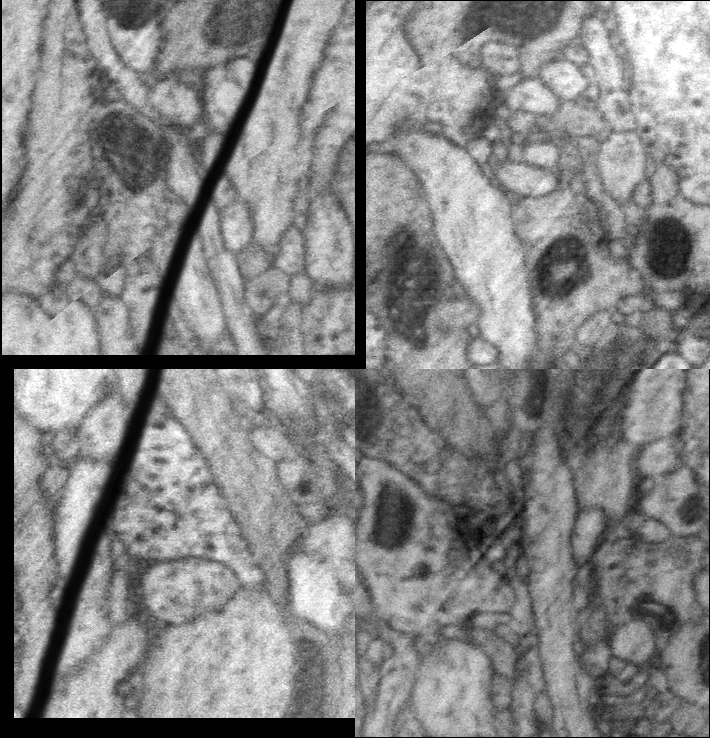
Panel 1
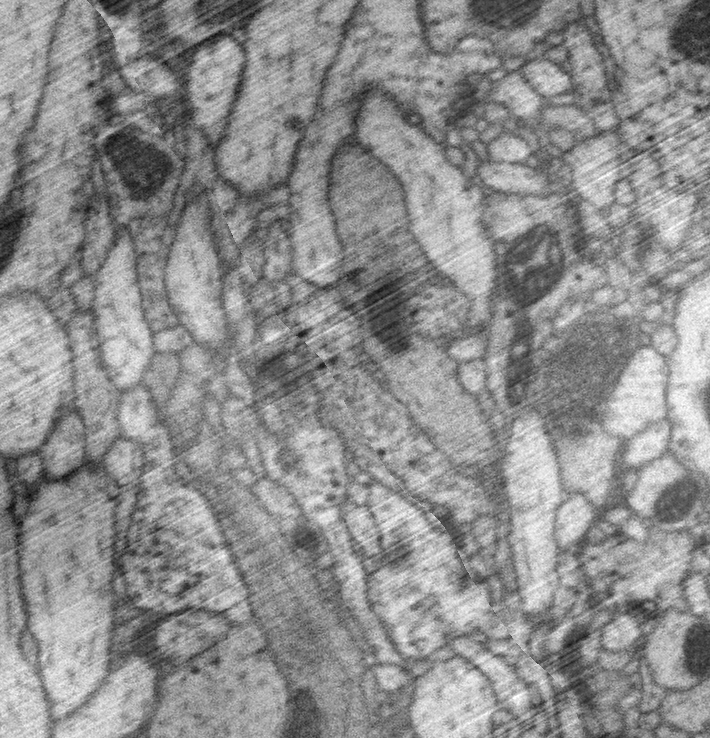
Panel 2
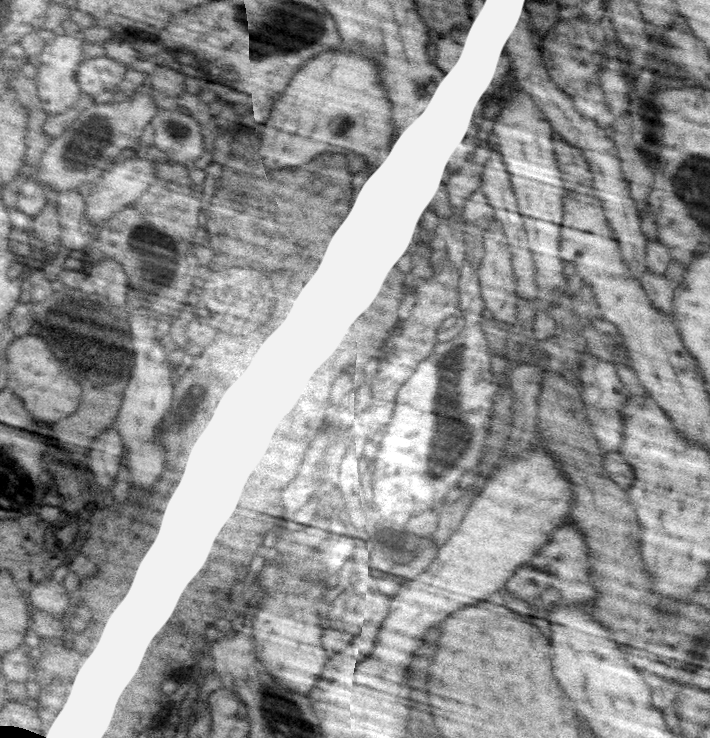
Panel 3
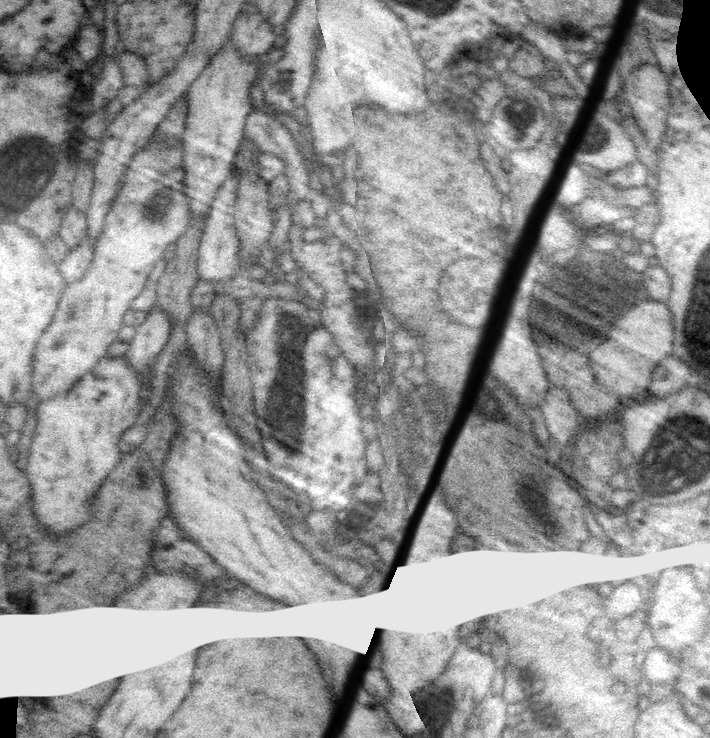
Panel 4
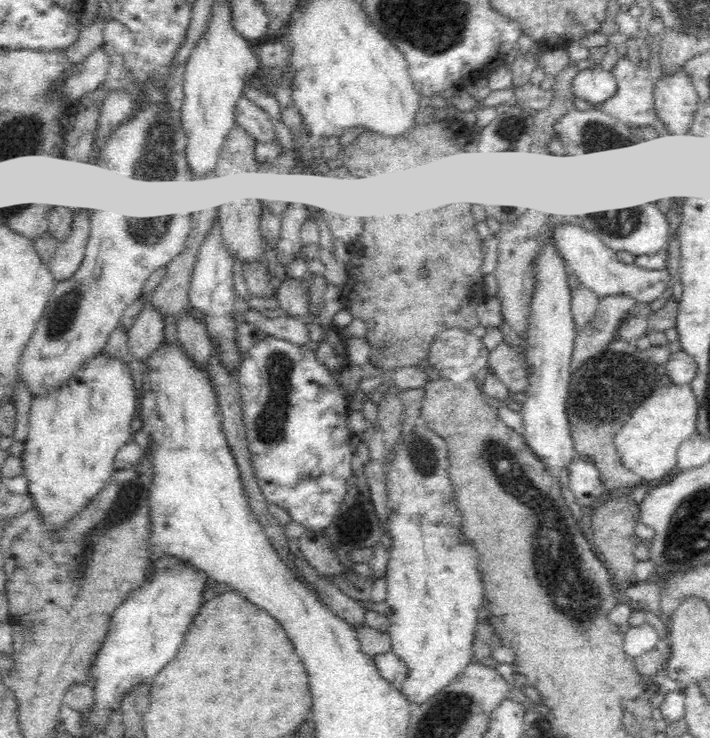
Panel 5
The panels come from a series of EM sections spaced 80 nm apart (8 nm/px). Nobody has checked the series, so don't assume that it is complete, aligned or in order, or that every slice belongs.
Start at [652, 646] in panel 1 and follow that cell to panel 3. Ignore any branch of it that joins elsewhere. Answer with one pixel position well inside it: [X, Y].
[46, 595]

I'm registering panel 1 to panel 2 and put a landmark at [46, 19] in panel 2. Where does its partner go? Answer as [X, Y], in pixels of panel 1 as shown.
[34, 2]

